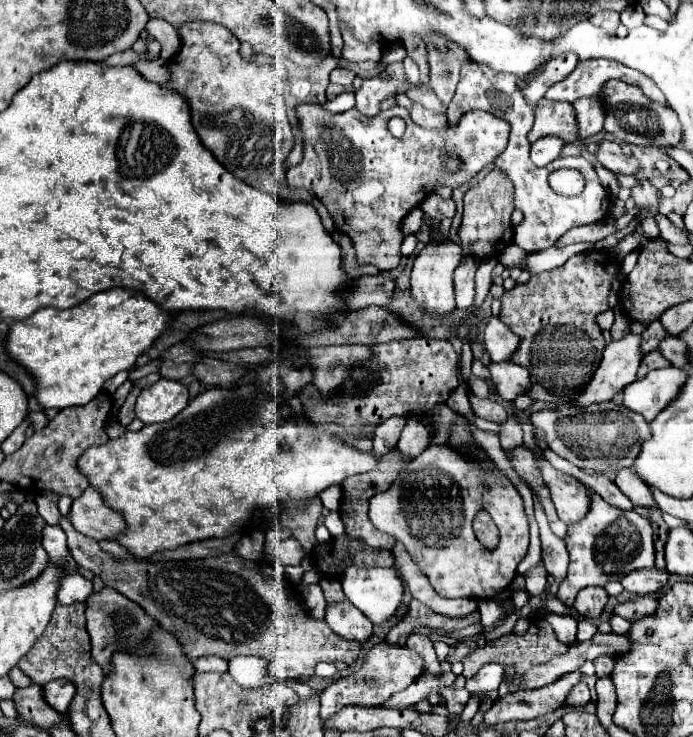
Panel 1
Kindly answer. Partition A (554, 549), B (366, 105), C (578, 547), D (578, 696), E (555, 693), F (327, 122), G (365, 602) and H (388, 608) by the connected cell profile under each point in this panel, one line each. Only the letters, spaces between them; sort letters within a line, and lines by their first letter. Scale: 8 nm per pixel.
A
B
C
D
E
F
G H

